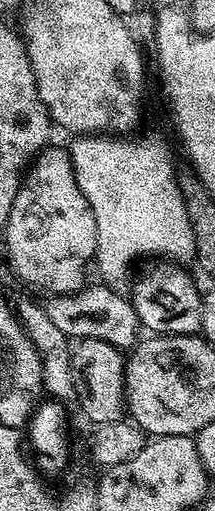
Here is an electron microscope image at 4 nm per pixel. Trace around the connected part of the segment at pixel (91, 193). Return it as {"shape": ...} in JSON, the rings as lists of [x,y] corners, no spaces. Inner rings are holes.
{"shape":[[[88,134],[78,136],[73,139],[74,143],[68,146],[68,153],[72,160],[72,168],[76,176],[76,184],[80,188],[80,192],[84,192],[84,200],[88,200],[88,204],[92,208],[92,216],[96,216],[96,240],[98,241],[98,252],[96,255],[96,267],[102,273],[101,281],[111,288],[121,287],[121,282],[126,277],[129,279],[130,265],[137,258],[150,258],[146,260],[177,260],[179,263],[186,264],[186,261],[195,257],[194,253],[194,233],[192,232],[192,224],[190,217],[186,211],[186,205],[182,199],[181,188],[178,186],[178,174],[174,170],[174,154],[161,142],[158,138],[134,138],[131,142],[125,142],[122,136],[99,136],[96,134]]]}

